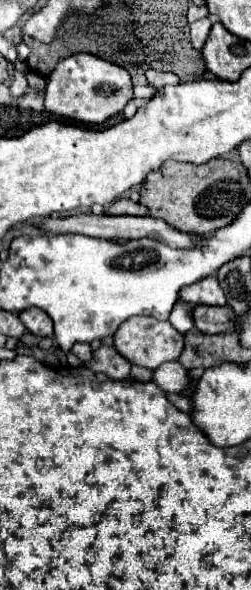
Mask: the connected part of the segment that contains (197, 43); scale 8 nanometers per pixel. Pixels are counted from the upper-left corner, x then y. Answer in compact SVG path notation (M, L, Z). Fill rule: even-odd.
M202 18L202 20L194 22L194 24L190 24L190 40L192 40L194 50L202 52L202 46L204 46L208 34L210 34L210 28L212 28L210 18Z

